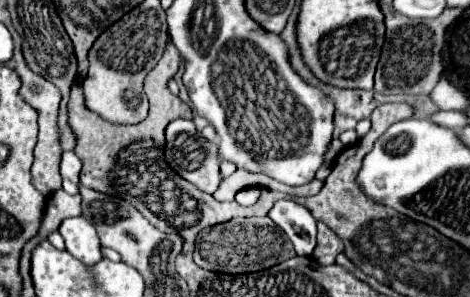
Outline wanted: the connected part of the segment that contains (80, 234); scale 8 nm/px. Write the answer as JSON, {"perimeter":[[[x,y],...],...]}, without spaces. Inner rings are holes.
{"perimeter":[[[84,217],[64,219],[60,223],[60,229],[58,231],[64,237],[66,251],[72,257],[76,257],[80,263],[92,267],[92,265],[96,265],[96,263],[102,261],[98,235],[96,235],[94,227]]]}

